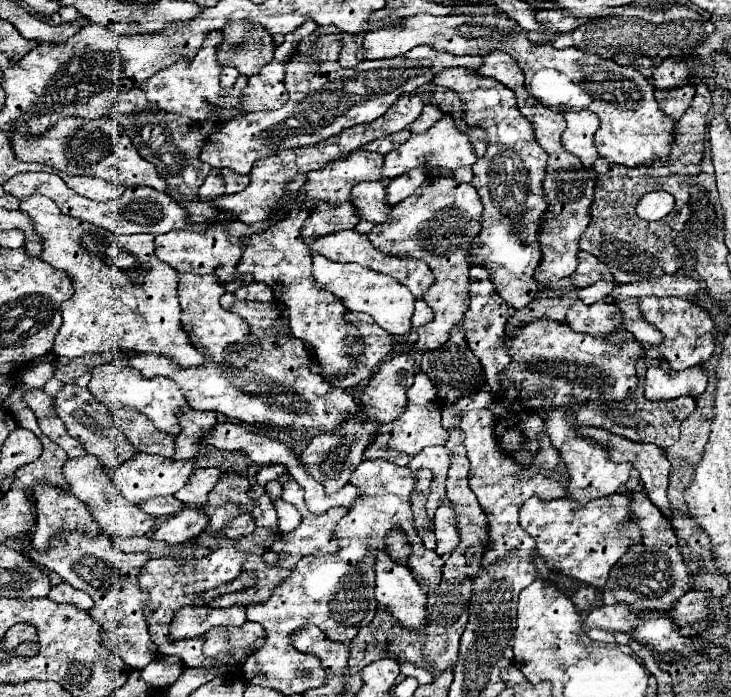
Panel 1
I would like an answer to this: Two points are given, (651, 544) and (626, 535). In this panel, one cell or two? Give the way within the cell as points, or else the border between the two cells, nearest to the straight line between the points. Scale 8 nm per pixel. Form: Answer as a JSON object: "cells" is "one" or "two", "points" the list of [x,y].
{"cells":"two","points":[[618,562],[628,550],[628,547],[641,541],[640,530],[636,522],[633,522],[633,519],[629,516],[629,508]]}

